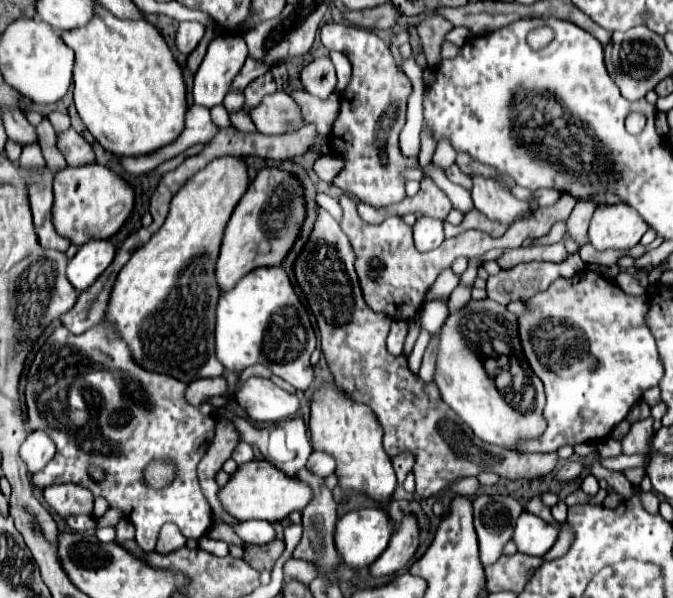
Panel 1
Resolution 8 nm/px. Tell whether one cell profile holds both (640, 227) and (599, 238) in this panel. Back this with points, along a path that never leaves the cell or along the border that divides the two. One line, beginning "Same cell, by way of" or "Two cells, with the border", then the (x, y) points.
Same cell, by way of (607, 223)

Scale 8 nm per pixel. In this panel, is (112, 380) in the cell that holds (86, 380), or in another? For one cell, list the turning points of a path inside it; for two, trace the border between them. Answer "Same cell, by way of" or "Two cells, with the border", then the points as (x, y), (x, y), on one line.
Same cell, by way of (109, 383)

